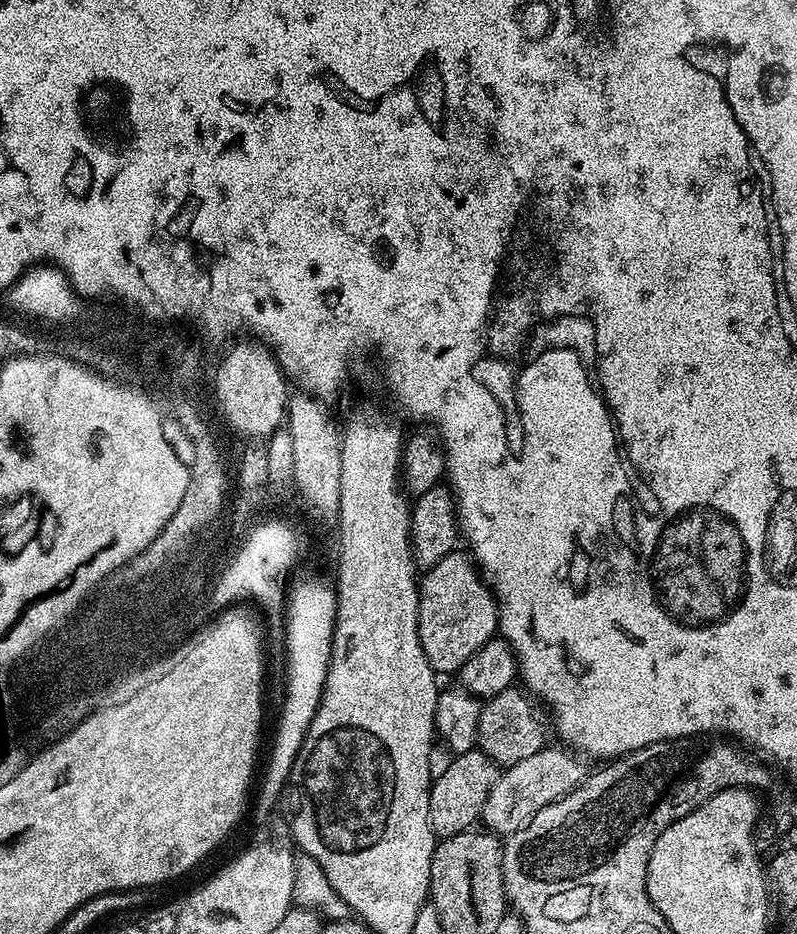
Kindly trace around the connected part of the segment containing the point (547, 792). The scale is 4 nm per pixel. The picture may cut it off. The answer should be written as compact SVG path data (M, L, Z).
M545 746L538 754L533 754L523 762L514 762L514 766L503 769L497 775L490 790L490 798L486 798L482 817L485 829L491 830L500 838L513 836L518 830L522 830L522 826L530 822L530 818L534 818L534 814L538 814L538 810L550 806L550 802L580 787L581 782L586 779L583 764L585 761L563 747L560 747L561 749L552 747Z

